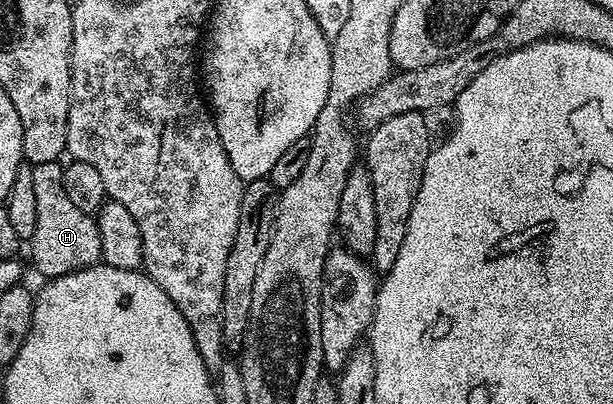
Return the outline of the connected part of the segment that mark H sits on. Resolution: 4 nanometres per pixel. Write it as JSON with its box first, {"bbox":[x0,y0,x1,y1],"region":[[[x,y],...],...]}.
{"bbox":[28,160,102,278],"region":[[[57,160],[40,162],[32,167],[32,183],[36,186],[36,234],[28,242],[30,260],[42,278],[63,276],[91,268],[102,259],[98,221],[91,213],[79,210],[64,194],[63,165]]]}

